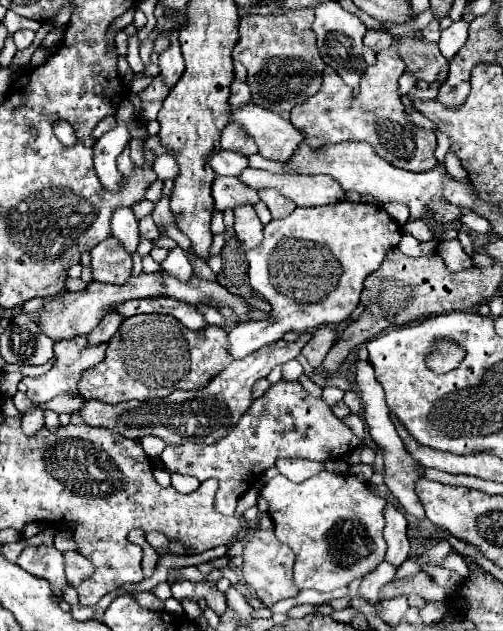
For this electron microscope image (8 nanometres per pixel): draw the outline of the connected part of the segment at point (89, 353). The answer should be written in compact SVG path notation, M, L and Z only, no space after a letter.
M76 336L72 340L62 340L62 342L56 342L54 344L54 354L56 354L56 364L54 368L44 374L44 376L36 376L36 378L30 378L26 376L24 378L24 384L28 386L26 390L26 398L34 404L44 404L48 400L52 400L54 396L58 394L64 394L64 392L70 392L70 394L78 394L78 380L80 380L80 374L88 368L92 368L94 364L102 362L104 360L104 350L106 350L106 344L100 344L100 346L88 346L86 342L86 336Z

